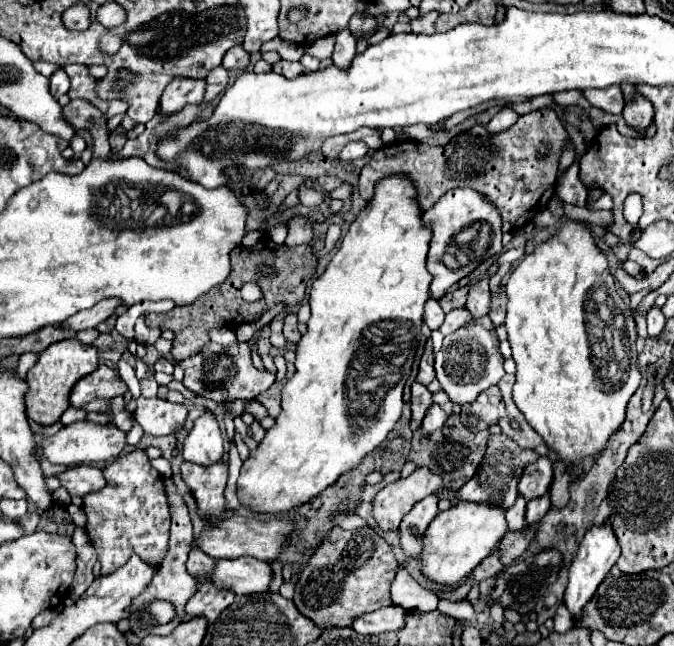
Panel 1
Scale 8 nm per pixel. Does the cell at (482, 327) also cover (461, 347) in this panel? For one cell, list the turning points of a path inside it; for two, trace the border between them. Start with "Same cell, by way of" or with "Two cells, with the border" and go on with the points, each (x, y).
Same cell, by way of (470, 335)

